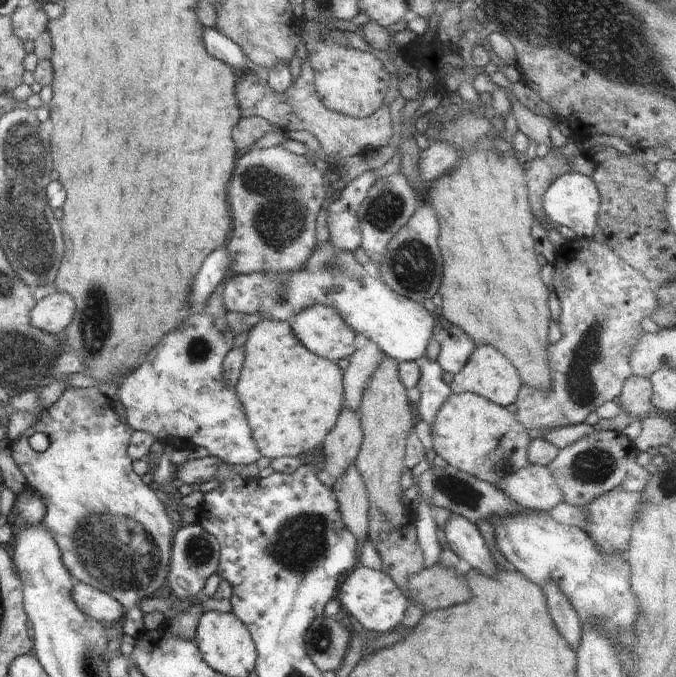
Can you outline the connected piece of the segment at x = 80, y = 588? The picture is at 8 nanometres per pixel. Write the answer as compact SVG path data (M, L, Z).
M75 581L72 585L71 595L76 606L90 618L107 625L122 622L124 608L109 594Z

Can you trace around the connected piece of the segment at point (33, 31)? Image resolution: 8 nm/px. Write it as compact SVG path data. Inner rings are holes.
M31 1L27 6L20 7L12 15L15 34L26 40L34 40L39 34L46 31L48 18L44 9L40 8L38 2Z

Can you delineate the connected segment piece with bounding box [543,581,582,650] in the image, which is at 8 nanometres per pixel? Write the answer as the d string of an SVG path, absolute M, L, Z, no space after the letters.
M554 581L545 584L543 593L547 600L548 610L557 629L575 650L581 637L582 623L579 621L571 600Z

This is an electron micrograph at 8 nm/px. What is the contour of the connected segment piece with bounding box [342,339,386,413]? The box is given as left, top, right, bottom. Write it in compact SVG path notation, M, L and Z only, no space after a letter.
M367 339L366 345L351 354L349 366L342 370L343 378L343 404L360 413L359 404L368 384L369 378L386 357L380 347Z

